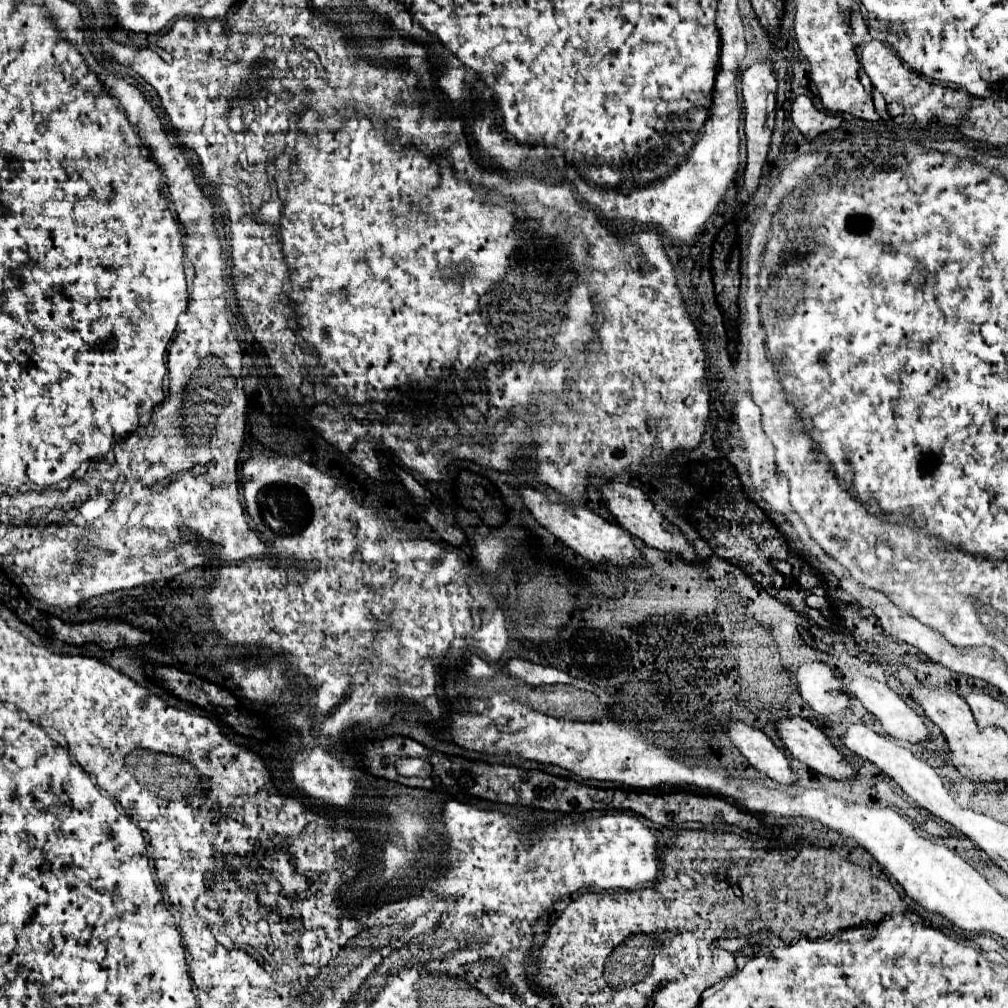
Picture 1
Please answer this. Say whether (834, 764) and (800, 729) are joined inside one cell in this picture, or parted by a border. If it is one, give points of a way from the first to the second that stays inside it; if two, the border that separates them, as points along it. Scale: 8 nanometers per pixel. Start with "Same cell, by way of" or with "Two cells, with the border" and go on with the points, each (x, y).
Same cell, by way of (813, 749)

